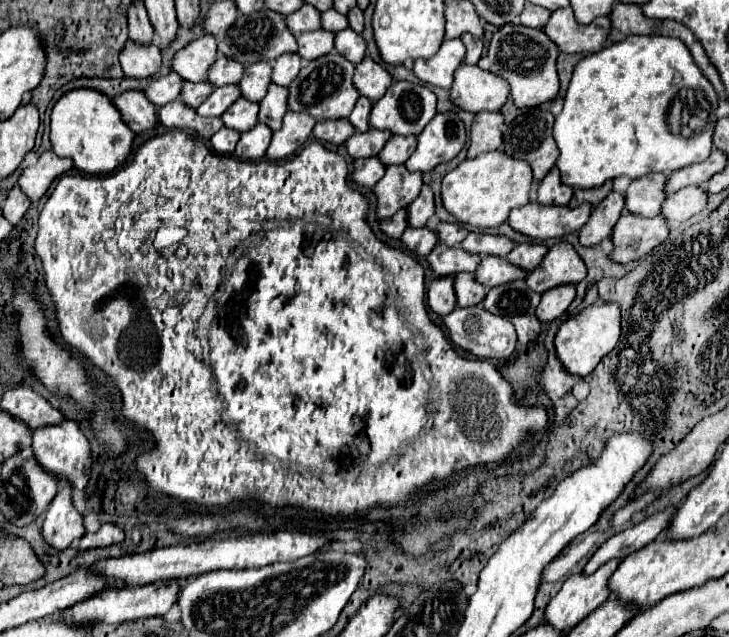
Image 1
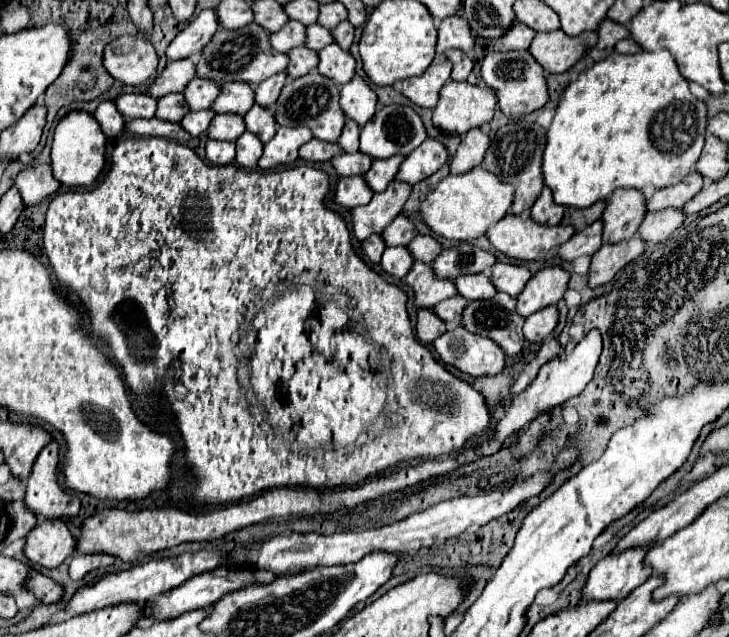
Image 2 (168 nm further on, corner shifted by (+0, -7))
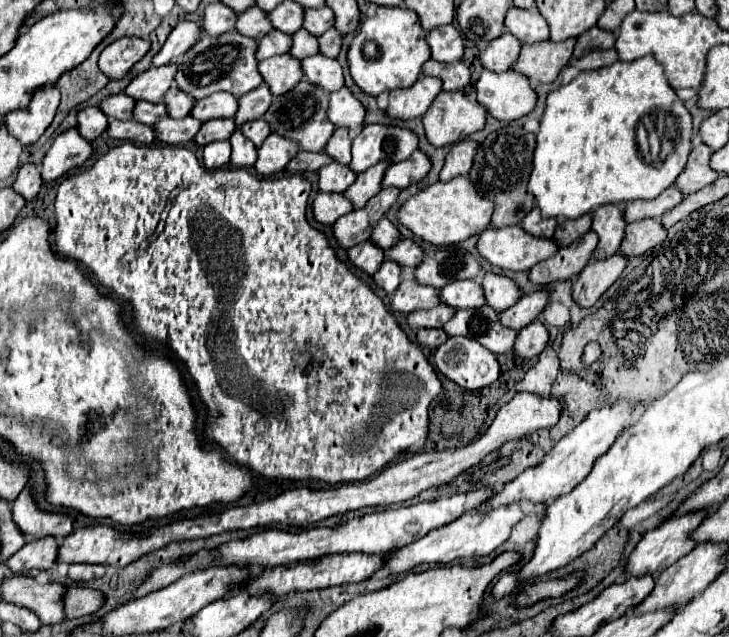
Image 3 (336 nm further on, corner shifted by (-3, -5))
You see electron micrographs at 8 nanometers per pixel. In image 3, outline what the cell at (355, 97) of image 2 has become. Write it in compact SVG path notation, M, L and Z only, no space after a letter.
M342 87L340 91L330 95L330 107L328 107L328 119L336 127L362 127L366 117L366 107L356 99L356 95Z

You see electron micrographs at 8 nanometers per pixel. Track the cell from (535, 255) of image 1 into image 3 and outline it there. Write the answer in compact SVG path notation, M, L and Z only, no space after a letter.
M486 273L482 287L484 287L484 293L486 293L486 303L492 305L498 311L512 307L522 297L518 283L510 277L506 277L506 275Z

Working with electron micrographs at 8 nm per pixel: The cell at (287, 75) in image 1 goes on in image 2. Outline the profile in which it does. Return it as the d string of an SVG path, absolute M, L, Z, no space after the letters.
M279 73L277 77L271 77L269 81L263 81L261 85L257 85L255 103L261 105L261 107L265 107L265 109L271 107L277 101L283 85L285 85L285 73Z

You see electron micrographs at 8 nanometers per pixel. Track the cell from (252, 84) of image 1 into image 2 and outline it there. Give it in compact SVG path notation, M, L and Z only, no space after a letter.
M233 83L223 85L217 99L211 103L213 113L235 113L245 115L253 107L253 89L249 85Z

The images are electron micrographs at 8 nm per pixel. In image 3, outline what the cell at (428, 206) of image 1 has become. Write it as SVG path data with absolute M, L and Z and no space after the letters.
M382 217L378 221L378 225L374 227L372 231L372 237L370 237L378 247L382 247L384 251L390 251L398 241L400 241L400 231L396 229L396 225L392 221L388 221L386 217Z

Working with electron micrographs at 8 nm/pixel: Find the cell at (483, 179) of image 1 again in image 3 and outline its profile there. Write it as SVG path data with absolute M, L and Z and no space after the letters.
M456 177L452 181L438 181L416 195L412 195L402 209L398 211L398 221L406 225L414 235L420 239L434 243L434 245L452 245L460 243L472 235L478 235L480 231L490 227L492 211L496 203L486 199L468 183L468 177Z

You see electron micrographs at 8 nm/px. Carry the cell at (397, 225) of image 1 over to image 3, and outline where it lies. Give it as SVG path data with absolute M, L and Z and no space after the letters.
M370 239L356 247L350 247L348 255L350 255L350 261L356 267L360 267L362 271L366 271L368 275L374 275L384 261L384 251L380 247L376 247Z

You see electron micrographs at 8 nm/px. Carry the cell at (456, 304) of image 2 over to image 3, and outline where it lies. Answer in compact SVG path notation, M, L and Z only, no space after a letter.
M438 305L434 309L428 309L428 311L414 311L408 315L408 323L410 327L414 329L420 329L420 327L444 327L444 323L456 313L454 307L444 307L444 305Z

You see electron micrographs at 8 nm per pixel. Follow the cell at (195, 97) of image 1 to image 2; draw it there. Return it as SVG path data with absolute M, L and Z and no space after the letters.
M171 93L171 95L157 99L157 111L155 111L157 119L177 123L185 113L187 109L185 109L185 103L181 101L181 93Z

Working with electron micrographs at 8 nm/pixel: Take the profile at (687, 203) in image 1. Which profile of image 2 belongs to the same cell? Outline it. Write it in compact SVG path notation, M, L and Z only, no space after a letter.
M677 209L647 213L639 225L639 237L645 243L663 243L675 229L681 227L685 215Z

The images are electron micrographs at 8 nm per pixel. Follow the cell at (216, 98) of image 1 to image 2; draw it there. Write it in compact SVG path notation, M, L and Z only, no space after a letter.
M203 109L203 111L197 111L197 113L187 113L179 125L191 135L191 137L197 137L201 133L205 133L205 129L209 127L209 121L213 119L213 111L209 109Z

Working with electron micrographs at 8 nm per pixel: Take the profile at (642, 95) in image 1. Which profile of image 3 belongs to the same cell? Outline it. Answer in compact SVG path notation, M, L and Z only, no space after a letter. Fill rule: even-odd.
M654 55L582 71L568 85L550 91L546 99L546 111L536 135L534 169L528 191L534 193L544 219L576 219L596 205L654 199L684 171L692 151L690 137L692 115L670 87L668 79L664 79L664 65L656 61ZM656 109L664 109L678 117L682 137L660 165L648 165L638 153L636 125L644 115Z

